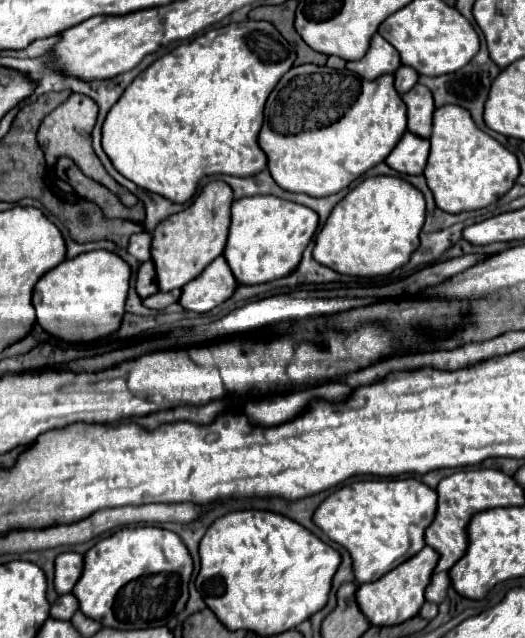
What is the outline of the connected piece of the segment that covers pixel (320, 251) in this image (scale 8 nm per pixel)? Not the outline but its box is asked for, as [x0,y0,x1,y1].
[313,176,425,276]

